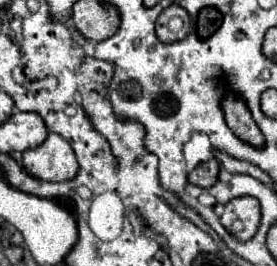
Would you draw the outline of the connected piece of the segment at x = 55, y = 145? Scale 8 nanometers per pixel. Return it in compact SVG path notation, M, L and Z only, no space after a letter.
M48 133L44 143L24 151L22 165L42 181L68 181L78 173L78 161L70 143L56 133Z

